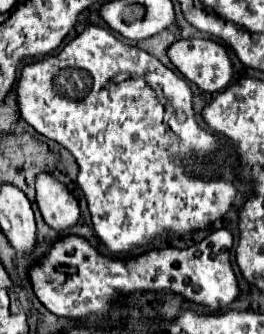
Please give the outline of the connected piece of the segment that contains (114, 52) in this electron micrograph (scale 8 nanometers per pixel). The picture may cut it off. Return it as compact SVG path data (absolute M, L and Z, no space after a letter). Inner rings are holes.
M86 27L56 55L24 67L16 95L22 119L74 155L80 169L78 187L88 201L94 231L116 257L130 253L136 247L151 247L158 238L182 239L194 231L206 229L212 219L216 221L224 217L232 207L246 201L246 193L226 177L194 173L188 171L184 163L192 161L192 157L208 157L224 149L224 143L216 135L198 125L188 82L164 67L150 53L118 41L102 27ZM164 119L170 119L170 129L176 137L164 129Z

